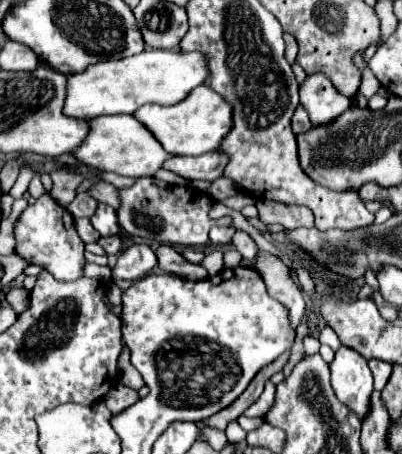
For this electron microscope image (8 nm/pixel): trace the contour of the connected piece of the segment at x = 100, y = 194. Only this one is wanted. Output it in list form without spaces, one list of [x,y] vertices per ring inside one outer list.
[[[100,181],[100,183],[94,185],[88,193],[90,193],[96,201],[100,201],[100,203],[106,203],[106,205],[110,205],[110,207],[114,207],[114,209],[120,209],[120,195],[118,195],[118,189],[116,189],[114,185]]]

